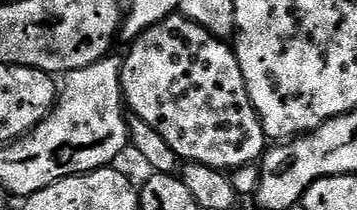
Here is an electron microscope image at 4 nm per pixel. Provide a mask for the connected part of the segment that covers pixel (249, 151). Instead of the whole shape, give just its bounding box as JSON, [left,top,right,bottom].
[121,16,267,172]

